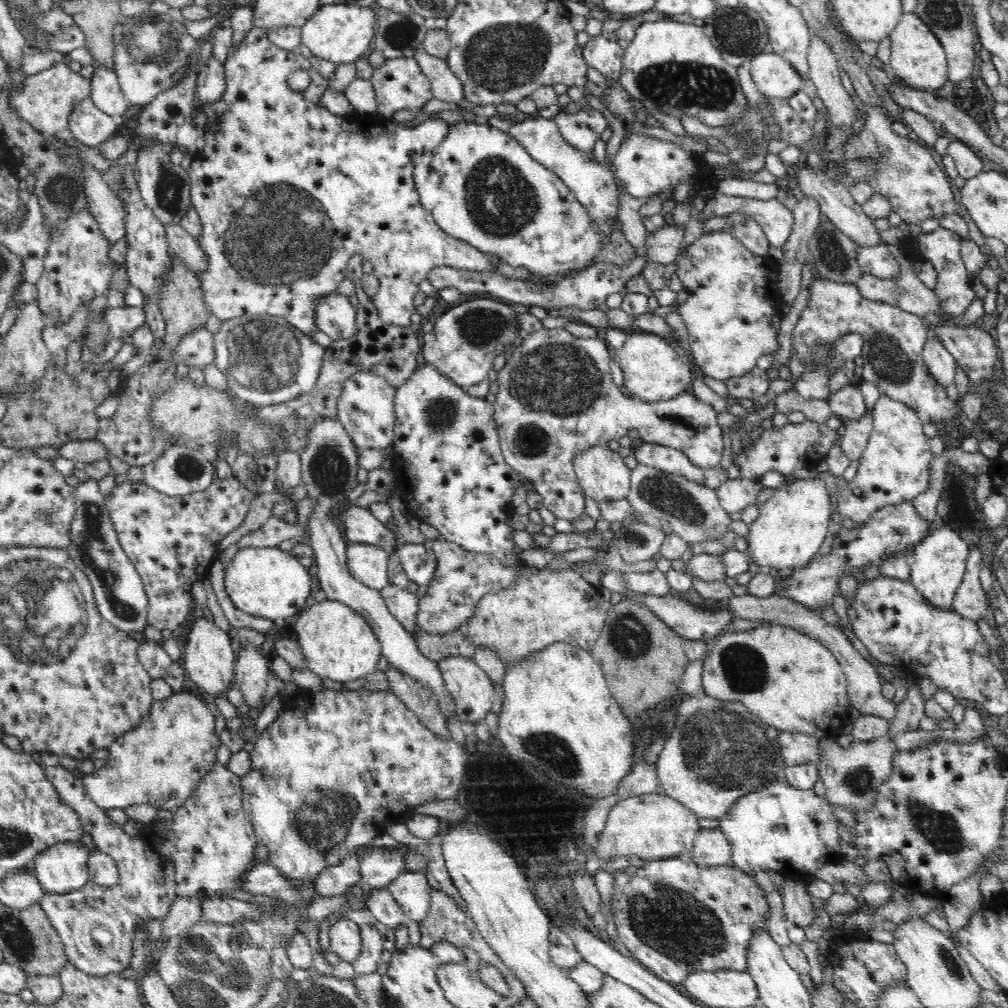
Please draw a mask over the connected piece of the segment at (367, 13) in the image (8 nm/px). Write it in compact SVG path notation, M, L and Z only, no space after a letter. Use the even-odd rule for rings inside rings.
M342 3L322 5L301 26L301 44L309 48L315 57L335 65L356 62L372 50L375 37L374 21L372 7L348 6Z

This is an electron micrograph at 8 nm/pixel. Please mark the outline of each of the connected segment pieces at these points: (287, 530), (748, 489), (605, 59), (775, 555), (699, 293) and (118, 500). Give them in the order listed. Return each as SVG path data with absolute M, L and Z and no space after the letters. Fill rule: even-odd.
M270 516L260 528L242 534L236 542L239 550L246 547L274 548L284 540L297 537L299 542L309 542L307 530L299 524L286 525L276 516Z
M741 476L726 479L717 488L719 503L724 510L737 517L748 504L755 504L758 492L763 489L760 479Z
M600 34L590 37L582 47L582 54L588 66L607 78L617 79L623 67L625 48Z
M796 478L791 484L783 484L759 507L757 519L749 527L749 544L746 552L763 572L769 567L781 569L802 566L819 552L828 541L832 522L830 492L822 478Z
M718 231L702 235L690 244L677 273L688 296L677 308L684 319L695 362L708 378L725 383L756 367L756 360L778 350L778 330L783 311L776 308L768 290L764 257L745 249L730 234Z
M236 476L226 479L215 477L206 490L184 496L168 496L150 488L143 481L133 483L128 479L112 489L112 494L105 499L105 503L118 531L120 544L142 578L149 599L148 623L152 627L160 631L175 631L186 620L190 611L193 611L190 604L193 584L208 575L216 559L218 543L224 536L242 526L254 497L252 490Z

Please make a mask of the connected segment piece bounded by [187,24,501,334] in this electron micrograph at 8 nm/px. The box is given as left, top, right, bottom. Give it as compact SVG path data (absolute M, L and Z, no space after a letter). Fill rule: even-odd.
M254 24L248 26L240 39L233 44L223 65L227 84L224 98L214 106L200 108L208 116L204 127L207 144L204 149L193 154L192 164L187 170L192 184L191 206L198 213L203 224L204 234L197 242L208 253L209 260L208 270L201 276L201 283L205 301L216 318L227 321L235 318L259 317L264 314L286 316L286 320L298 330L307 334L316 332L319 330L317 306L323 298L336 293L347 273L348 260L354 254L360 254L362 260L368 260L375 268L374 274L379 280L379 291L374 298L378 319L385 325L392 326L410 326L411 316L416 311L416 307L412 303L418 290L418 282L427 278L428 272L434 266L451 266L458 270L476 273L496 273L498 266L500 266L501 258L499 256L482 253L464 240L446 234L436 224L434 217L427 212L419 199L419 192L413 180L414 162L412 162L412 153L433 153L450 134L451 125L446 120L442 120L442 118L427 119L420 124L416 124L416 126L404 126L403 122L400 122L400 130L394 130L394 134L386 126L382 128L382 124L378 124L376 128L370 128L370 134L368 134L364 130L366 126L362 126L362 122L358 120L356 113L350 117L346 115L336 116L319 104L323 90L328 86L329 80L324 78L311 65L309 59L299 54L298 51L290 51L276 46L273 42L270 42L265 30ZM300 69L306 70L311 75L311 83L304 91L292 91L286 80L288 80L290 74Z

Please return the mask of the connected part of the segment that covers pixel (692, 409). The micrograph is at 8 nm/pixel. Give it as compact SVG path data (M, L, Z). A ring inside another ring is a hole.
M546 328L542 330L527 333L523 336L523 341L520 346L512 349L512 356L506 361L504 367L498 372L499 391L497 392L497 399L494 405L494 418L497 424L498 434L501 440L501 449L505 456L506 462L517 472L518 476L523 479L527 479L528 482L532 482L535 486L535 490L542 496L542 506L548 508L552 512L556 519L580 520L584 516L584 508L586 508L586 495L583 488L579 485L577 474L572 468L575 458L588 449L600 448L607 446L610 440L620 440L622 436L626 436L629 430L638 430L640 436L640 442L671 446L676 450L684 451L691 459L692 462L699 463L700 466L714 466L722 460L722 452L724 450L724 436L722 435L722 429L717 423L717 412L714 411L711 405L700 401L696 395L689 393L679 394L676 398L668 399L667 401L660 402L646 402L638 398L638 396L625 396L613 383L613 379L610 372L610 354L608 353L608 347L605 343L605 339L601 336L595 338L578 338L573 336L568 331L559 328Z

